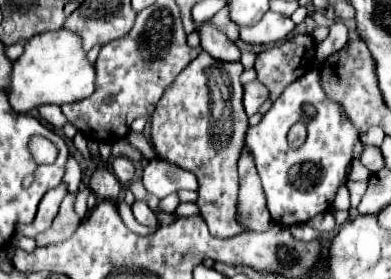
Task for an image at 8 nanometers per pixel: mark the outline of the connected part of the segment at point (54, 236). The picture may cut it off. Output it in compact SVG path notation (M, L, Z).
M67 194L65 200L61 202L59 214L55 216L51 228L35 236L37 246L49 246L53 242L61 242L61 240L69 238L69 234L73 234L73 230L77 230L77 226L81 224L81 218L77 218L77 214L73 210L73 202L75 202L75 196Z

